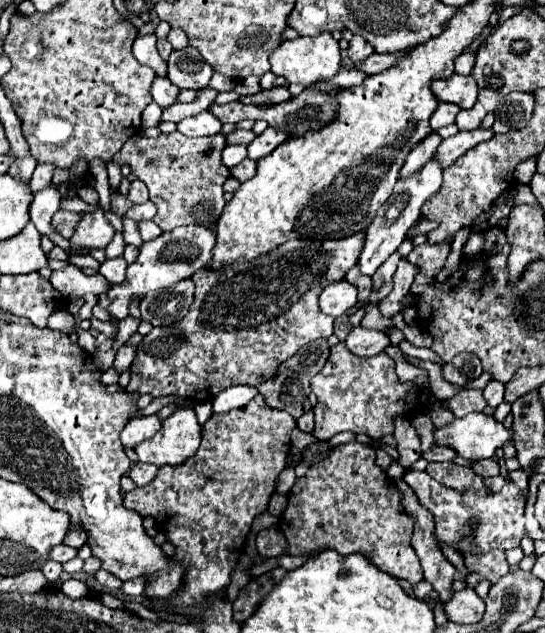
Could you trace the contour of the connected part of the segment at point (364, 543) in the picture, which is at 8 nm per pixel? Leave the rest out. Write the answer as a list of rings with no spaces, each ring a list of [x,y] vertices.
[[[369,444],[335,446],[325,460],[315,462],[303,478],[297,478],[277,526],[289,542],[291,556],[313,556],[323,550],[363,554],[379,570],[411,586],[423,580],[411,546],[413,518],[401,506],[397,484],[375,464],[375,448]]]

